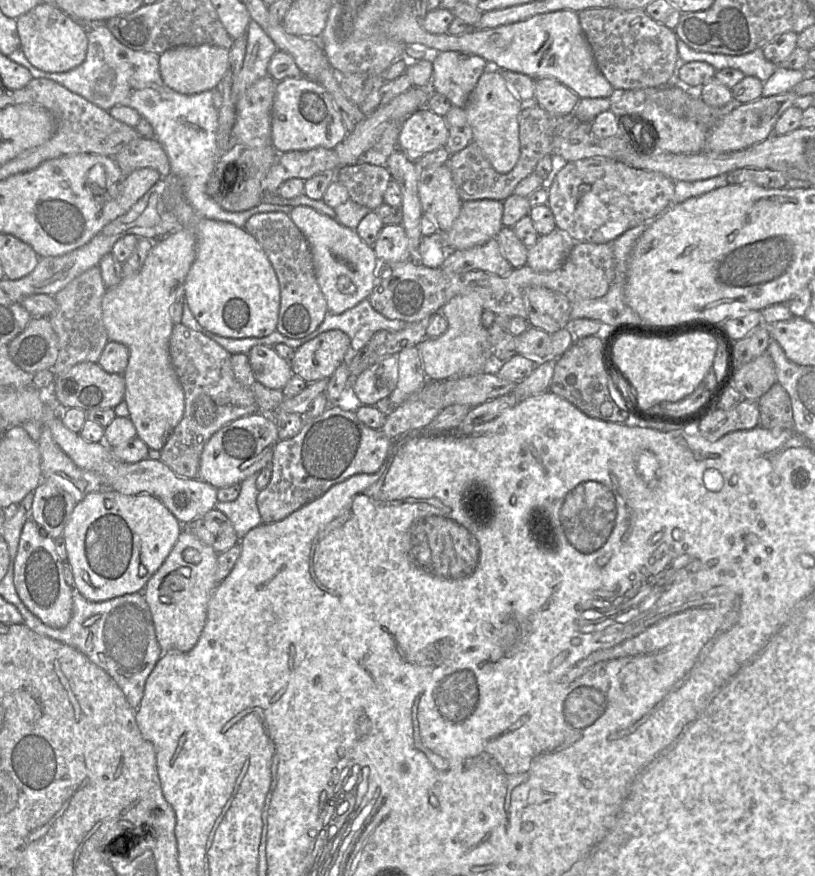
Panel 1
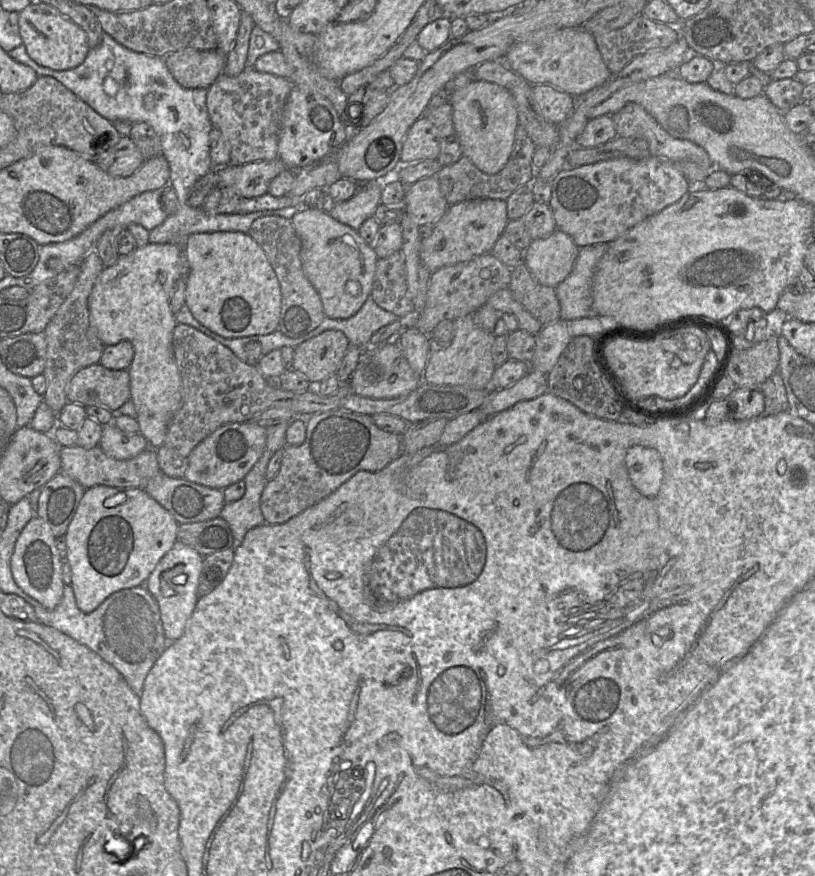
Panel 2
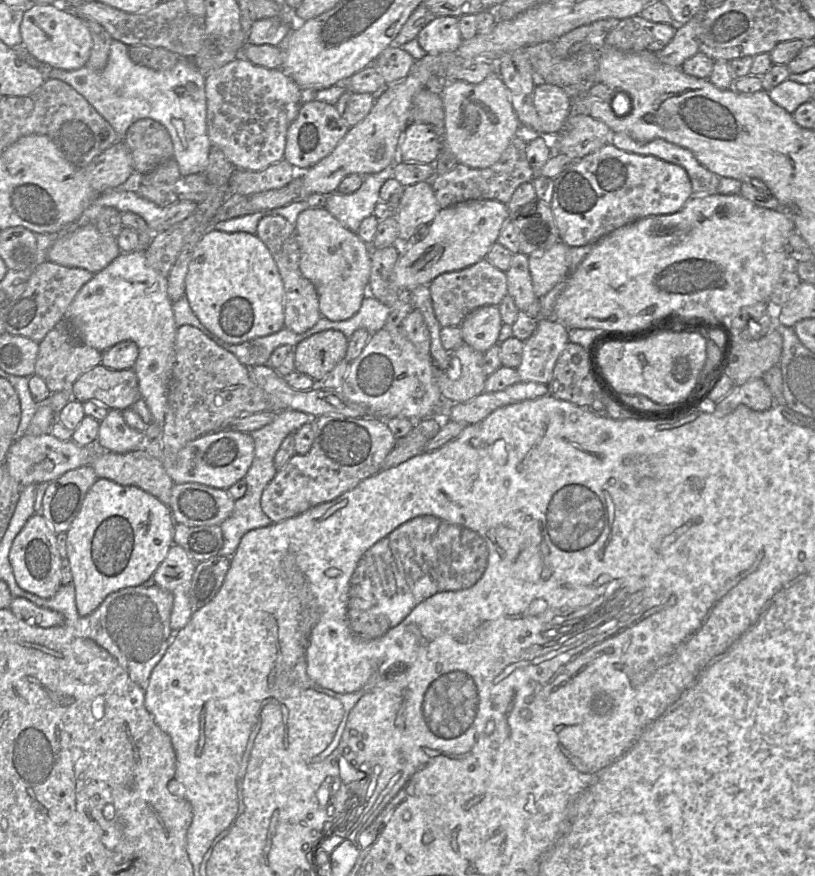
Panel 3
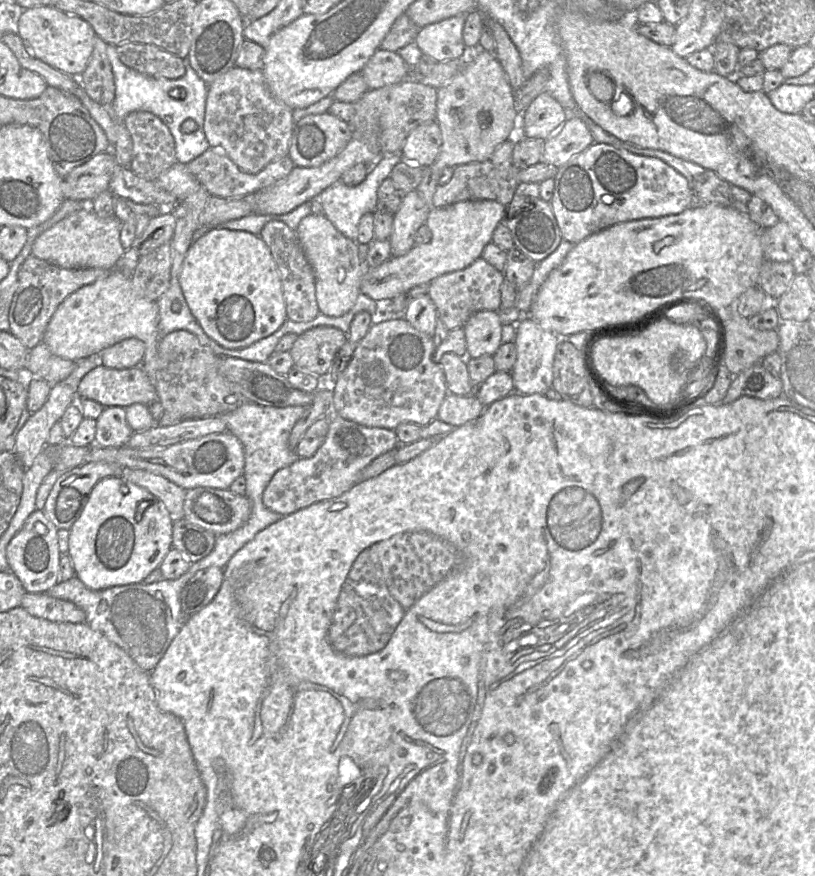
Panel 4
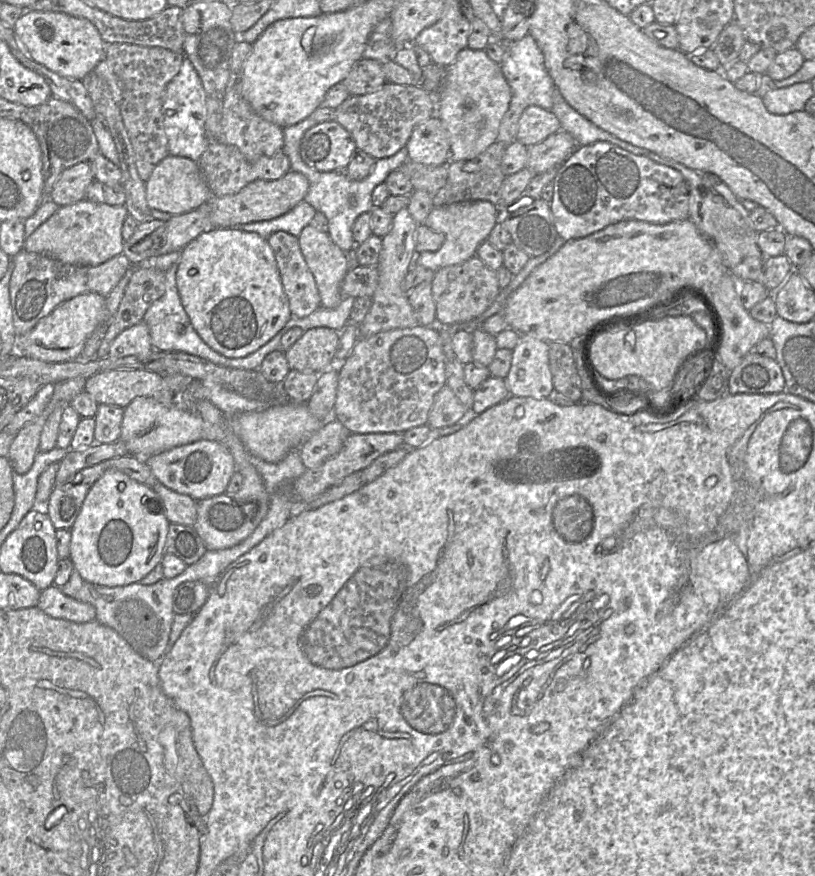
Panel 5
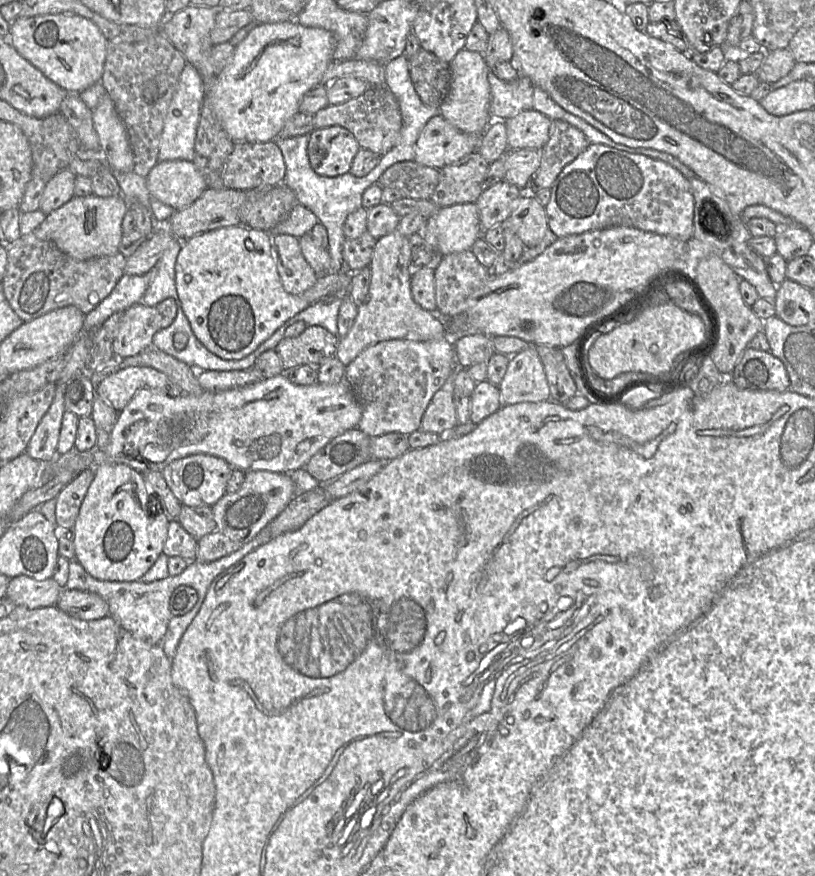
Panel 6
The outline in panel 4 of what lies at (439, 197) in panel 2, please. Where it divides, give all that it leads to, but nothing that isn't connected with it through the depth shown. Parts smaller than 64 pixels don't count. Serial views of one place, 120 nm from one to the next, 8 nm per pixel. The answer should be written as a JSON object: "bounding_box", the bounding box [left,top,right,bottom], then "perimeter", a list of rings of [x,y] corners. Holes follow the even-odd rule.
{"bounding_box":[389,189,431,257],"perimeter":[[[416,189],[401,195],[389,238],[392,257],[405,255],[415,245],[416,231],[426,224],[431,208]]]}

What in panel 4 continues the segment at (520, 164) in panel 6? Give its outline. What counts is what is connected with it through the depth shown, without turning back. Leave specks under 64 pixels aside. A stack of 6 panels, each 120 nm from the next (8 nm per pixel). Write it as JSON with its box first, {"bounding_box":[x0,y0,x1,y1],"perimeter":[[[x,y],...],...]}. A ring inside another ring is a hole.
{"bounding_box":[541,114,594,167],"perimeter":[[[570,114],[560,129],[543,143],[541,161],[560,167],[594,143],[579,114]]]}

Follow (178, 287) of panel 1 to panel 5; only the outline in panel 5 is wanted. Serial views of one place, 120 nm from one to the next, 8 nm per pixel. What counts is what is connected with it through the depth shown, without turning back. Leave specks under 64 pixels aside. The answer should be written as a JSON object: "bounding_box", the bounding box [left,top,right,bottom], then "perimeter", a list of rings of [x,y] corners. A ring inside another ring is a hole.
{"bounding_box":[17,292,108,363],"perimeter":[[[96,292],[79,294],[58,305],[27,334],[17,338],[17,353],[45,362],[62,363],[78,359],[87,339],[108,324],[105,297]]]}

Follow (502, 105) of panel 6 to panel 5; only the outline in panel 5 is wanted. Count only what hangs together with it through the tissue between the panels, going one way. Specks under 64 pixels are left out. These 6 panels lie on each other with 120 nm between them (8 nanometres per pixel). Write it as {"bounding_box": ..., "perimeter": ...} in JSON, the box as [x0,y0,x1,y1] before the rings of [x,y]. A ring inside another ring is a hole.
{"bounding_box":[501,34,556,110],"perimeter":[[[527,34],[518,41],[504,44],[506,44],[506,53],[501,68],[510,86],[512,99],[521,100],[527,107],[534,105],[550,110],[553,106],[553,91],[556,86],[545,67],[543,53],[535,39]]]}

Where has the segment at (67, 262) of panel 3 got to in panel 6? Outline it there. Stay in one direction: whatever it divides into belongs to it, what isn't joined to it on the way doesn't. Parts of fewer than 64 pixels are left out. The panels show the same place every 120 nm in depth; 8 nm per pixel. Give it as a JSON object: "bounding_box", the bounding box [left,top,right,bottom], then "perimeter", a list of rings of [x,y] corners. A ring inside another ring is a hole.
{"bounding_box":[33,193,128,260],"perimeter":[[[92,193],[88,196],[73,196],[46,215],[33,233],[41,240],[51,241],[61,251],[78,260],[113,255],[119,252],[123,236],[122,220],[127,210],[128,203],[122,195],[101,197]]]}

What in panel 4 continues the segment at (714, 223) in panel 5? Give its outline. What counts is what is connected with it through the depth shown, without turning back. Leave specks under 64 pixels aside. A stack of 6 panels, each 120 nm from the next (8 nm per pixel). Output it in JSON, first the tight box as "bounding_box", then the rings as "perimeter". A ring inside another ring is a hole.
{"bounding_box":[642,148,747,210],"perimeter":[[[642,148],[642,155],[659,158],[685,176],[691,190],[691,206],[720,204],[746,210],[747,204],[736,201],[732,196],[730,192],[732,184],[723,180],[714,171],[662,150]]]}

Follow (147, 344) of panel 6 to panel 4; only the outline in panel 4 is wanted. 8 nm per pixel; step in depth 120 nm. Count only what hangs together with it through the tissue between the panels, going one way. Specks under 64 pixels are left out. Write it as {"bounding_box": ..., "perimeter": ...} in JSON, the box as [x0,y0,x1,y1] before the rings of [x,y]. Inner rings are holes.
{"bounding_box":[99,338,145,369],"perimeter":[[[127,338],[104,349],[99,364],[112,369],[140,366],[145,354],[145,344],[138,338]]]}

